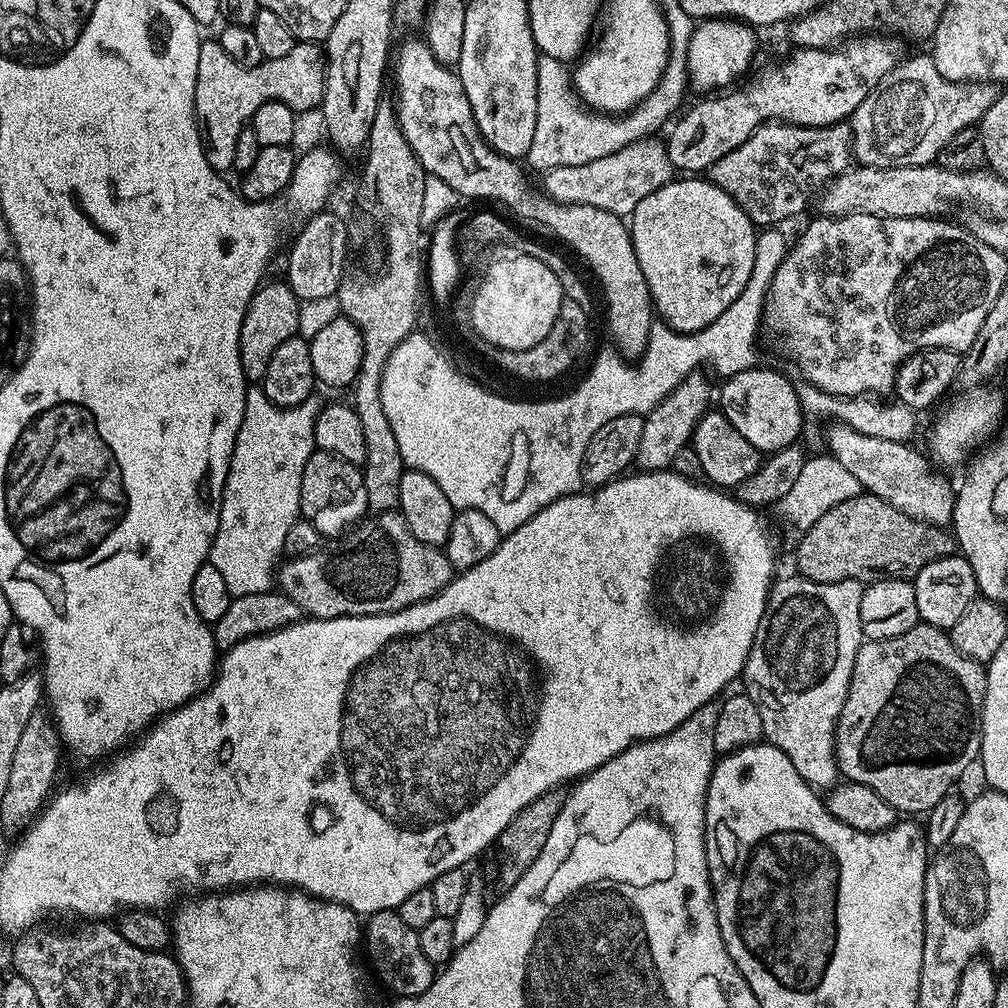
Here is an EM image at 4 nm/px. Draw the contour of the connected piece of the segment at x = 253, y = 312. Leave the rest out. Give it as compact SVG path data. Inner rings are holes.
M286 282L280 284L261 283L252 295L252 301L248 303L248 309L242 322L240 331L240 357L244 367L245 377L249 381L256 382L264 377L270 364L270 358L274 356L274 350L282 346L291 336L297 335L300 329L301 301L292 293L292 287Z

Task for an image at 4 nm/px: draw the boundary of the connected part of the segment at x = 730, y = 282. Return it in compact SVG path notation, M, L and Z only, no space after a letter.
M676 178L671 184L646 194L646 198L634 206L630 231L638 266L642 266L646 286L652 295L655 315L659 319L661 316L664 319L661 321L676 332L702 332L715 324L718 317L732 307L738 294L742 294L754 270L757 225L726 190L707 178Z

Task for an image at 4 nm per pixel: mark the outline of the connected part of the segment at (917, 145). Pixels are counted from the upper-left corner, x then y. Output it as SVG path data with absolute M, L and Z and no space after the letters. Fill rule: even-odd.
M931 55L901 59L850 117L853 157L865 168L931 164L961 130L979 125L1000 93L991 82L959 84L942 78Z

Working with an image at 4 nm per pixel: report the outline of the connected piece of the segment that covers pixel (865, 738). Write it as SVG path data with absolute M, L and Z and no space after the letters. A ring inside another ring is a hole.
M915 624L906 634L898 634L898 638L885 640L868 640L860 645L858 654L854 658L854 670L850 678L850 690L846 702L842 706L842 714L836 723L836 764L841 773L851 783L870 786L878 798L886 798L890 806L897 813L920 812L926 814L944 796L953 791L952 783L977 763L980 755L980 727L982 726L982 706L986 698L986 678L988 677L985 665L963 656L954 646L951 635L943 628L935 628L932 624Z

